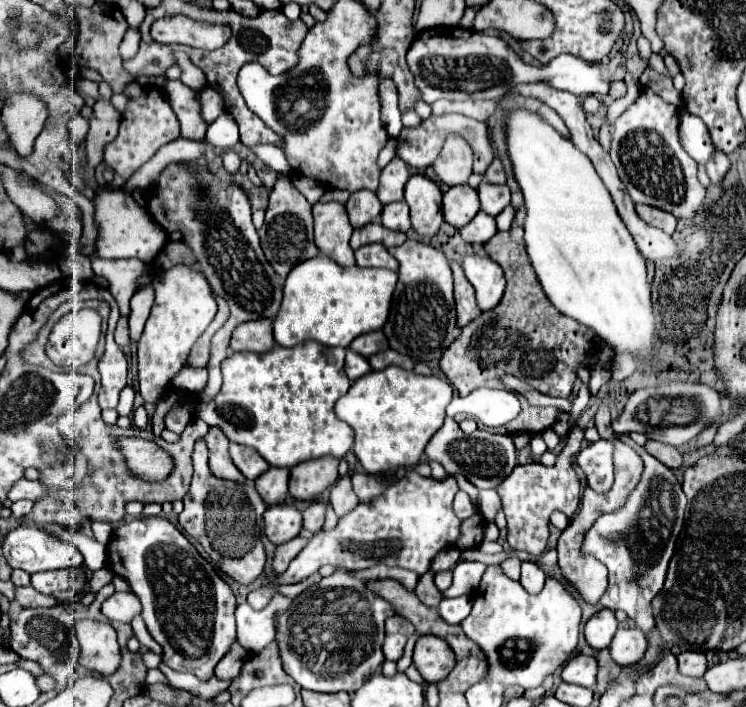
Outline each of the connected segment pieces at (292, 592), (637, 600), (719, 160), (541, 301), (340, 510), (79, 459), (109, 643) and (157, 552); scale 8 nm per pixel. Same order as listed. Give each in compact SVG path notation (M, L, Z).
M312 577L308 581L302 581L302 583L296 583L296 585L284 585L284 587L278 587L278 593L282 595L288 595L288 597L296 597L300 595L300 591L306 591L318 577Z
M618 435L618 439L630 445L644 459L644 475L636 487L636 493L628 497L628 503L620 511L602 515L590 527L584 537L582 551L596 557L608 567L610 583L600 599L602 607L608 607L612 611L626 611L636 627L644 631L646 639L650 639L650 631L656 627L652 615L652 599L664 587L666 569L670 557L674 555L678 533L684 525L686 495L682 493L682 485L672 469L656 461L656 457L652 457L644 447L636 445L628 435Z
M716 151L714 157L712 157L712 159L708 161L708 165L706 165L706 171L708 171L712 183L714 183L714 185L720 185L720 183L724 181L726 173L730 171L730 159L728 159L722 151Z
M520 207L514 215L514 223L508 231L498 231L484 247L488 251L488 255L492 257L492 261L496 261L506 275L506 291L504 297L500 299L500 303L492 309L492 311L484 311L478 319L474 319L472 323L468 323L462 331L460 337L448 347L448 351L444 351L442 359L440 359L440 369L444 371L444 375L448 377L448 381L454 385L454 389L460 393L460 397L466 397L470 391L478 389L478 387L496 387L496 389L504 389L500 377L510 373L516 375L518 379L526 381L528 385L532 385L536 391L544 393L544 395L552 395L552 397L570 397L572 393L572 385L576 381L574 375L574 365L584 363L584 357L592 351L592 355L600 355L602 349L598 345L602 345L602 341L582 323L562 315L560 311L554 309L554 305L548 301L548 297L544 295L536 273L530 265L530 259L526 255L524 249L524 239L522 239L522 221L524 221L524 207Z
M350 477L340 479L340 481L332 487L332 491L330 491L330 505L334 507L334 511L336 511L338 517L348 515L348 511L352 511L352 509L358 505L358 497L356 497L354 491L352 491Z
M102 319L102 333L96 355L90 363L85 365L85 371L94 381L96 381L96 389L92 393L92 397L78 405L76 409L66 411L66 415L78 415L78 427L84 427L84 435L78 437L78 443L82 443L80 451L76 453L74 459L68 459L64 465L56 465L56 467L46 467L40 471L40 481L44 485L48 485L50 493L48 497L44 497L42 501L34 503L32 513L28 515L30 521L45 525L48 523L58 523L62 527L68 529L78 529L80 523L84 521L120 521L124 517L124 503L128 501L140 501L140 503L166 503L166 501L174 501L174 499L182 499L188 493L190 487L190 477L192 477L192 449L196 439L200 439L202 435L208 433L208 425L196 417L192 419L192 423L184 429L184 433L180 435L180 441L176 445L168 445L162 437L154 437L150 429L144 431L134 431L138 437L150 439L154 441L158 447L162 447L172 463L174 469L170 471L170 475L164 481L142 481L138 479L126 465L124 453L114 445L116 437L122 437L124 431L120 431L118 427L108 427L102 417L100 417L100 406L98 404L98 393L101 387L101 376L98 371L98 363L102 358L105 350L105 333L107 330L107 322Z
M78 621L76 635L82 645L80 663L86 669L110 675L120 665L120 649L116 643L116 631L110 623L100 621Z
M142 517L114 529L108 543L108 569L128 579L142 603L142 619L152 639L164 649L164 663L176 671L194 673L200 681L214 675L218 661L236 641L236 599L212 565L194 545L162 517Z

